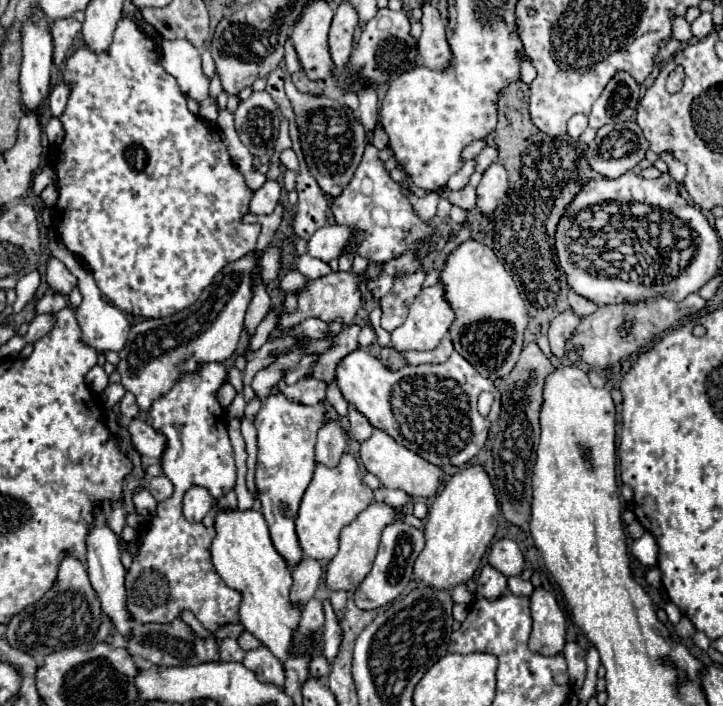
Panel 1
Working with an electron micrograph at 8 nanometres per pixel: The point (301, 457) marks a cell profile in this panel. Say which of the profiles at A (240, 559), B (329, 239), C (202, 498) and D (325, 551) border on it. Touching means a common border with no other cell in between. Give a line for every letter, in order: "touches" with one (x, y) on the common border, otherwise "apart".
A: touches (272, 541)
B: apart
C: apart
D: touches (298, 511)

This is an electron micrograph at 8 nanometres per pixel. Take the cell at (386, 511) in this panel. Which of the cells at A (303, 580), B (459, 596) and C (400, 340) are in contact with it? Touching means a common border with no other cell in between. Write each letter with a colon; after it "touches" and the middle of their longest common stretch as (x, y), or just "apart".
A: touches (324, 574)
B: apart
C: apart

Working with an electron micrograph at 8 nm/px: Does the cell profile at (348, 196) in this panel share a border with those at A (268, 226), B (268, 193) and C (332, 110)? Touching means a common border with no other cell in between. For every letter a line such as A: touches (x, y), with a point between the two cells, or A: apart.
A: apart
B: apart
C: touches (353, 174)

